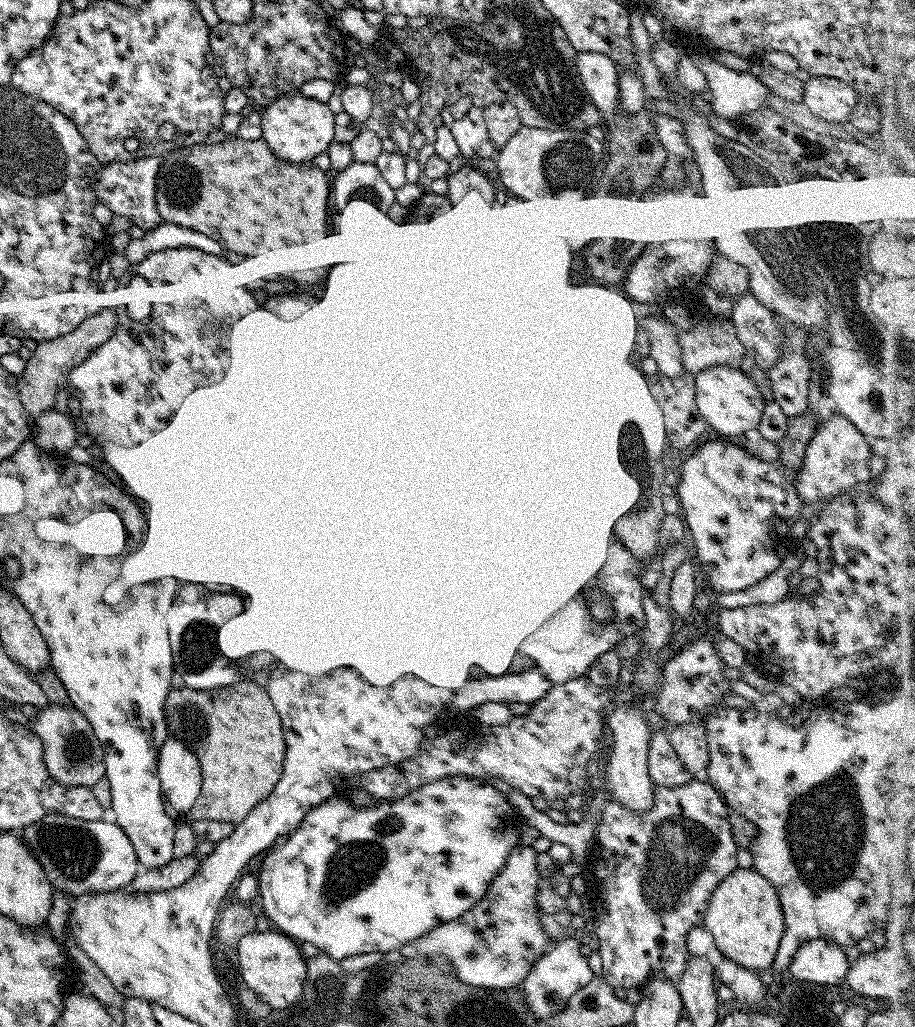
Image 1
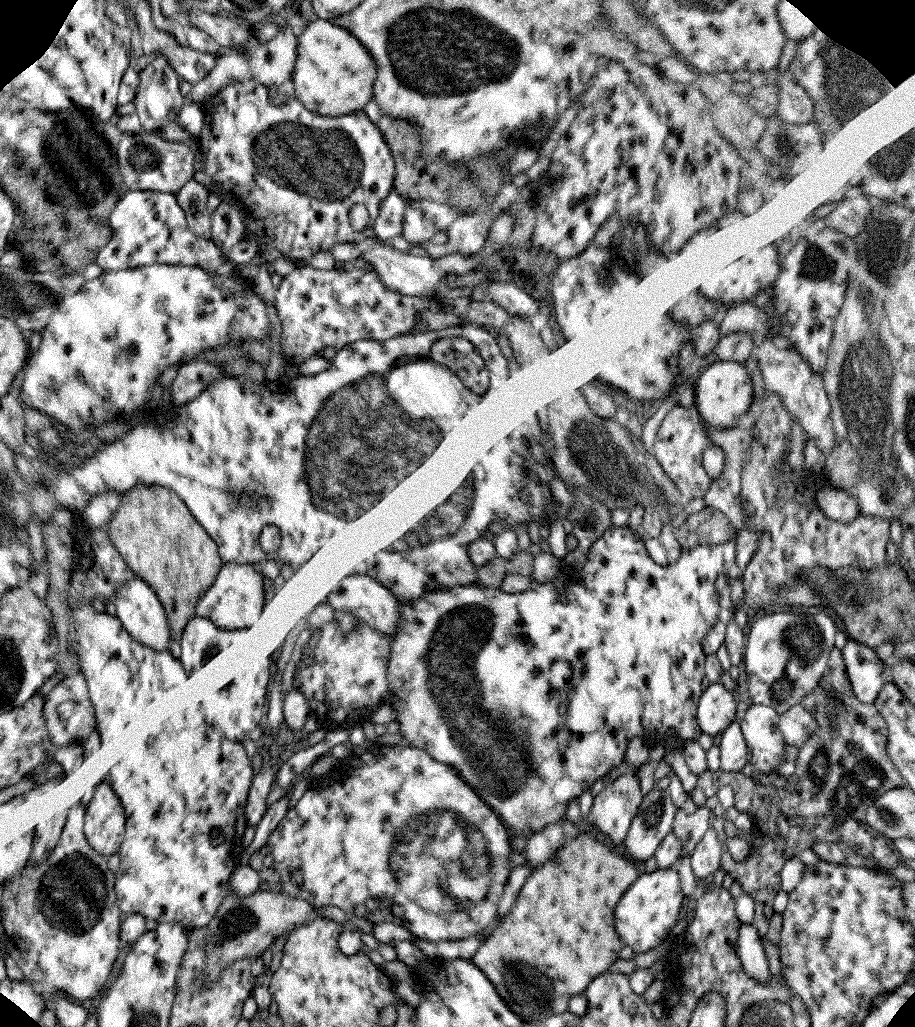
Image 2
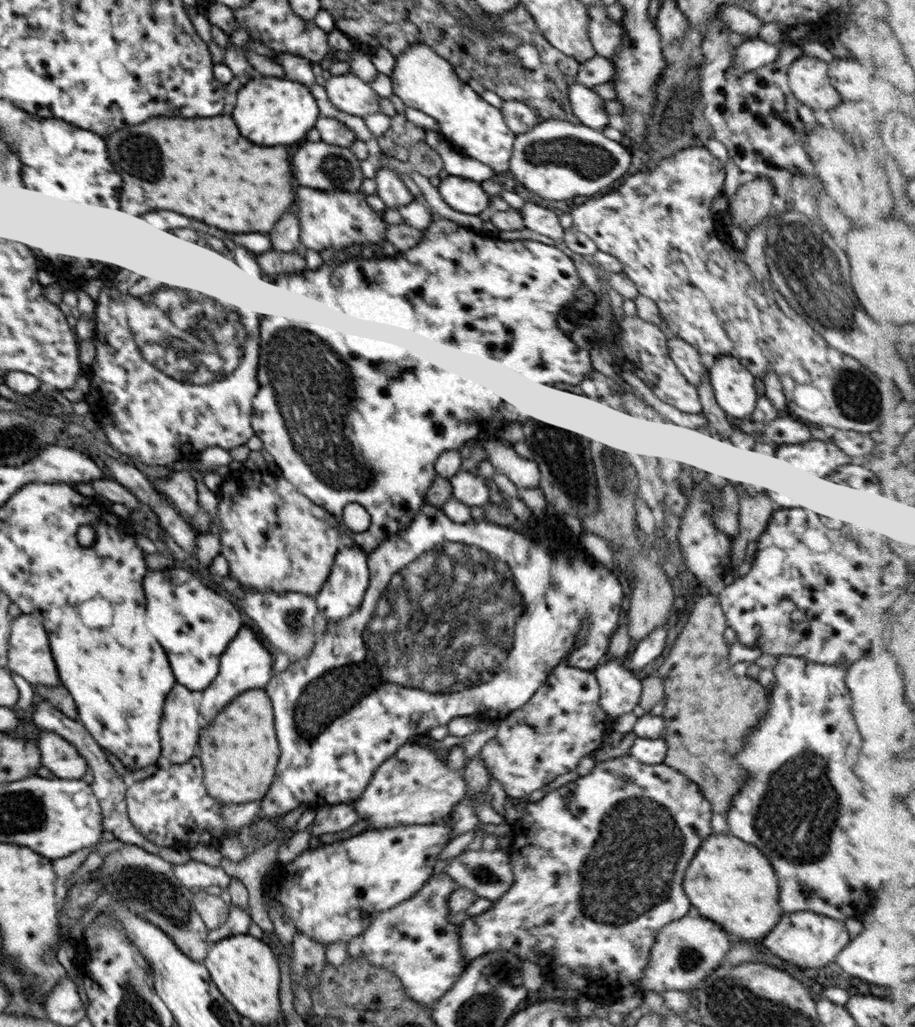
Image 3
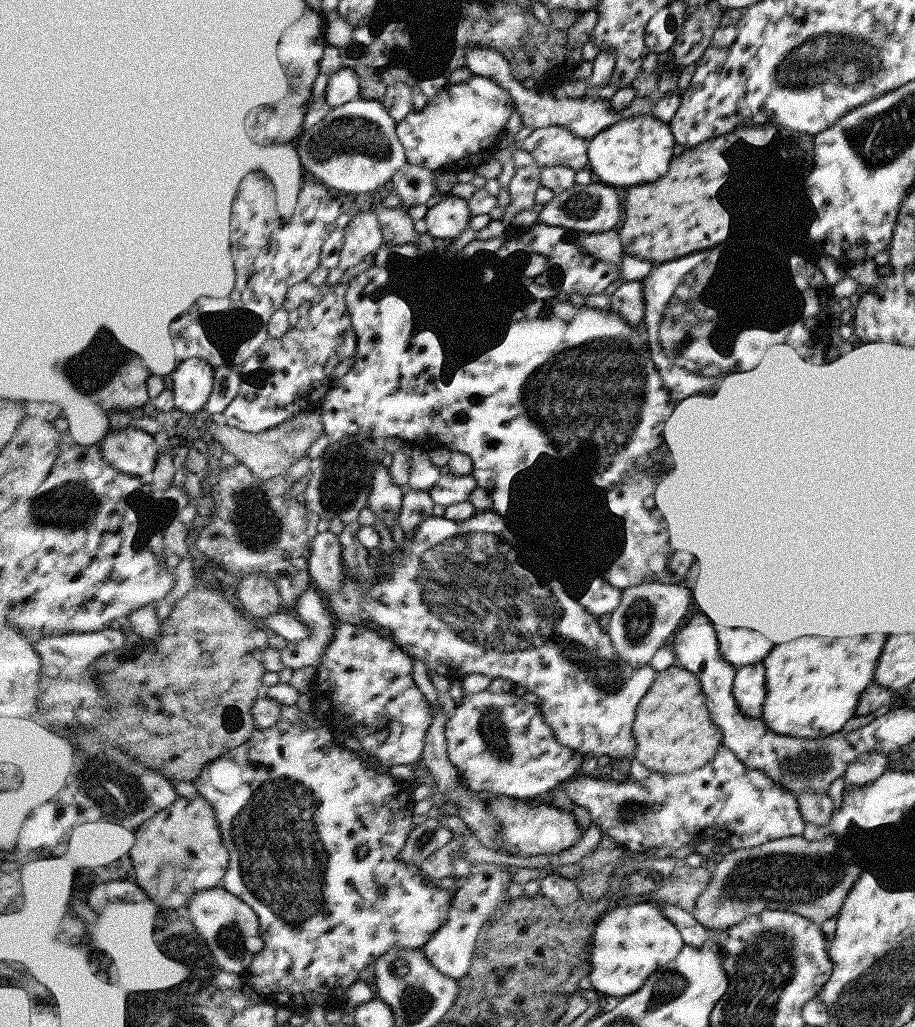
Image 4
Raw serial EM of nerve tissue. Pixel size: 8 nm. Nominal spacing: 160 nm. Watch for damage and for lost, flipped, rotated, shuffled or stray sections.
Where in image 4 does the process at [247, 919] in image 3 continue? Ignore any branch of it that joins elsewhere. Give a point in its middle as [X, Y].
[772, 963]

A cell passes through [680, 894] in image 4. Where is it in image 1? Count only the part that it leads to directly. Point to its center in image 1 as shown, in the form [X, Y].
[237, 922]

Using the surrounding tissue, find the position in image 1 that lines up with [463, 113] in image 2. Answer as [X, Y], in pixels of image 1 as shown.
[783, 776]

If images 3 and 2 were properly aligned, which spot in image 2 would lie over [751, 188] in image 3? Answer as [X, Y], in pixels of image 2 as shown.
[883, 476]

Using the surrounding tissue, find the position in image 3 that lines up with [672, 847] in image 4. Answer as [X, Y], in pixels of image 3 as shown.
[223, 869]

